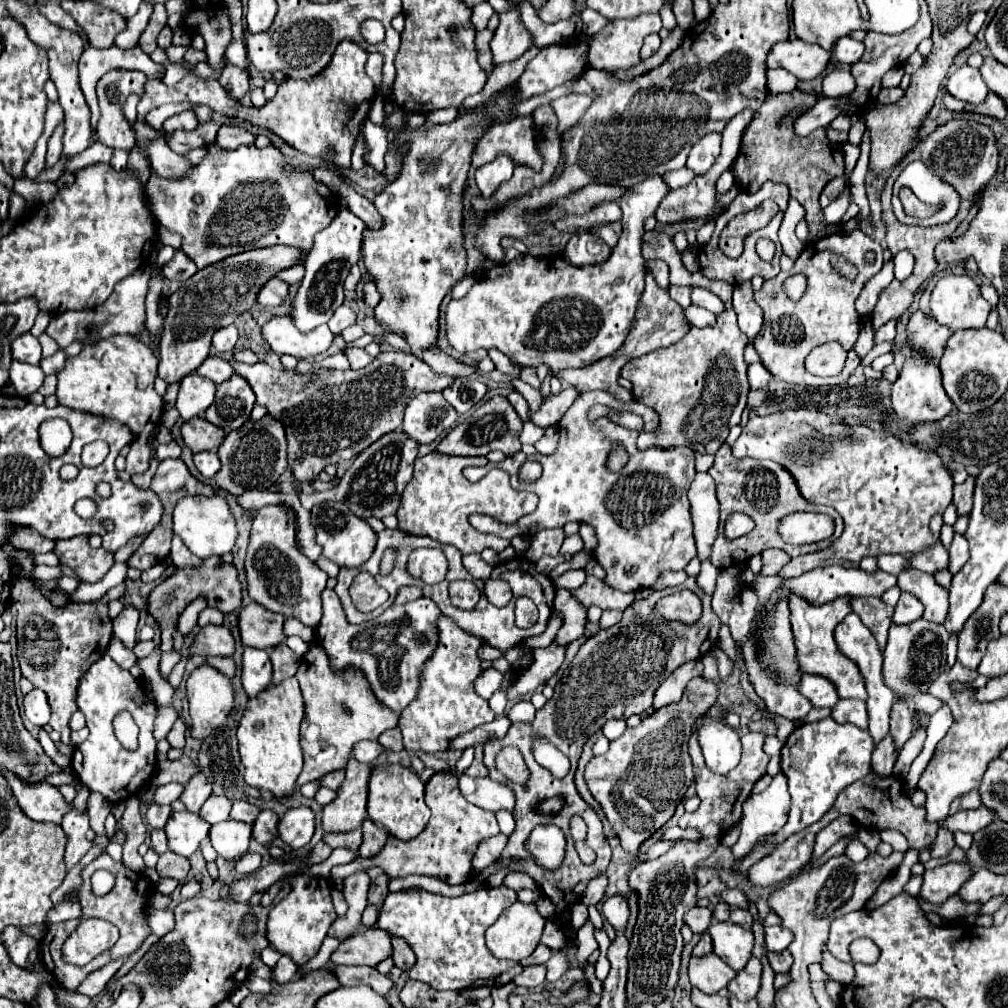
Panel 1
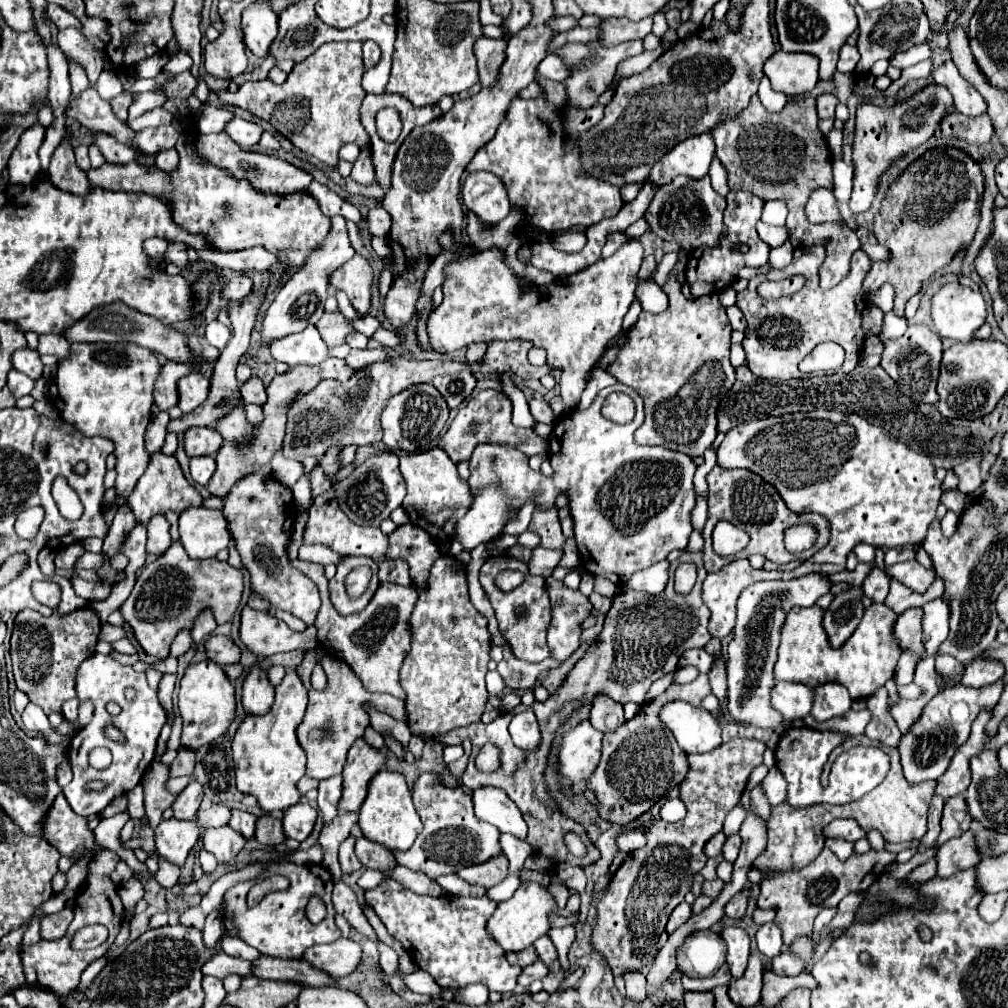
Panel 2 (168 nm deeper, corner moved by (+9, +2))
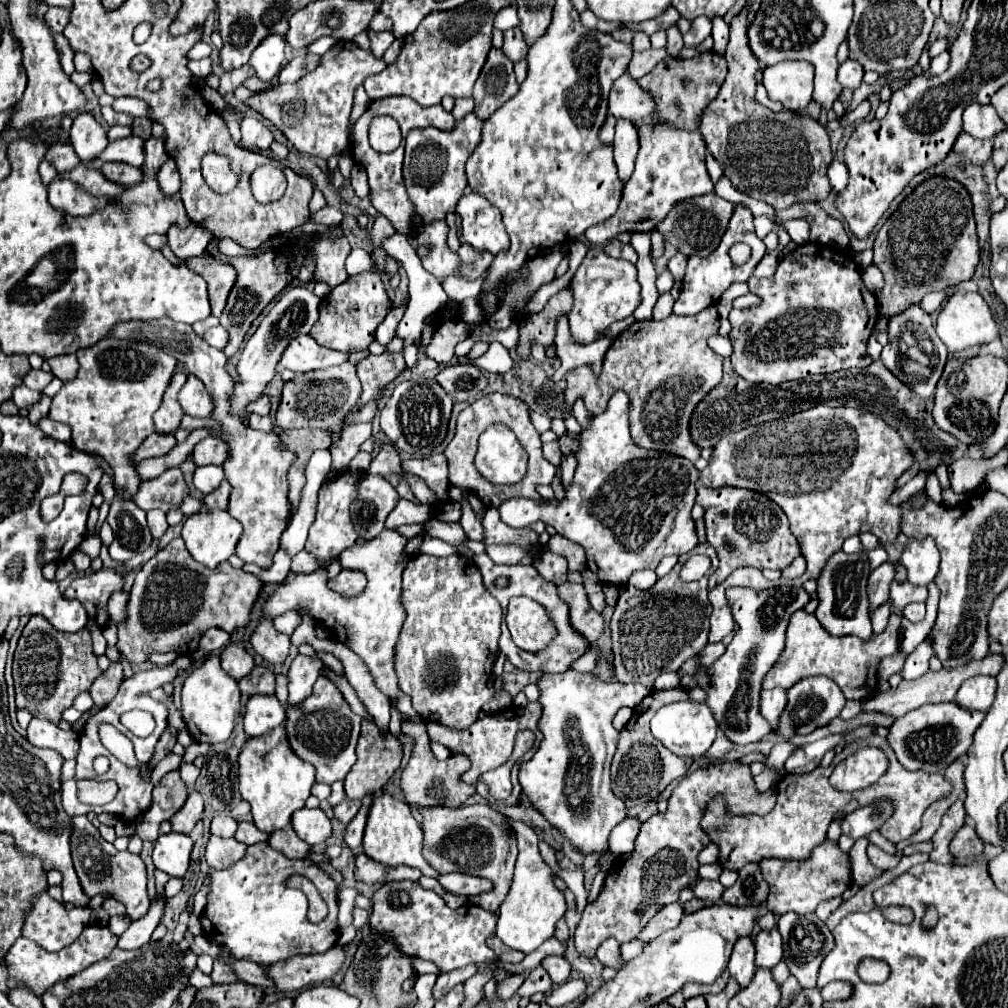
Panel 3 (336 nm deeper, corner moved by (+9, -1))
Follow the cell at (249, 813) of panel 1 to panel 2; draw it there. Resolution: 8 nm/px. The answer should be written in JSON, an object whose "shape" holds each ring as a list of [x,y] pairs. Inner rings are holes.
{"shape":[[[232,810],[232,818],[228,822],[228,826],[236,828],[242,836],[246,838],[252,838],[254,836],[254,822],[256,822],[256,816],[246,812],[246,810]]]}

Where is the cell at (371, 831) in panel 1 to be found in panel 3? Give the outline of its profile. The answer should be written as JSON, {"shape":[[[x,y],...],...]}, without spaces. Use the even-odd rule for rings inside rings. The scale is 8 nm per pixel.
{"shape":[[[364,853],[356,855],[356,879],[362,883],[388,883],[388,881],[418,881],[422,877],[420,869],[412,867],[382,867],[380,863],[374,863],[372,859],[366,859]]]}

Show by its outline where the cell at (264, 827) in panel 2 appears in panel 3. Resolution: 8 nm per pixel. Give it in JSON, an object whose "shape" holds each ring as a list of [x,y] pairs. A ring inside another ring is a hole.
{"shape":[[[286,827],[286,831],[274,831],[274,835],[270,835],[268,843],[282,851],[286,857],[290,859],[306,859],[310,853],[310,845],[306,841],[302,841],[296,831],[292,827]]]}

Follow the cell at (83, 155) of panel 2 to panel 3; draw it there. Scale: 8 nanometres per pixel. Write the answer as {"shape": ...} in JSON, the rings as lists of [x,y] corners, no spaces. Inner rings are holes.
{"shape":[[[58,143],[58,145],[50,145],[44,159],[56,167],[58,173],[62,171],[70,171],[72,167],[76,167],[80,163],[78,155],[74,153],[70,143]]]}

